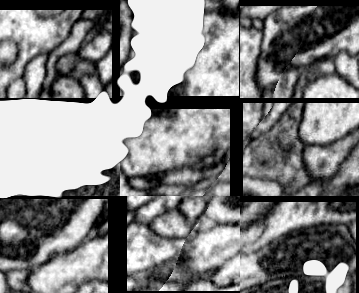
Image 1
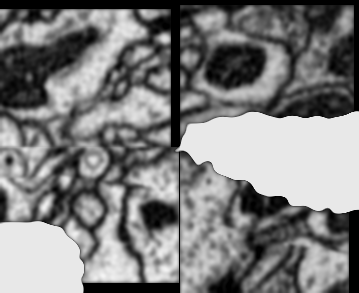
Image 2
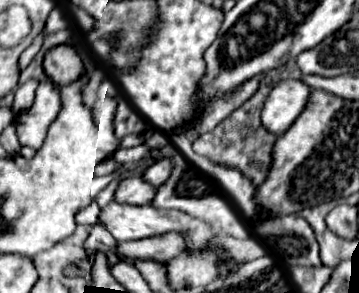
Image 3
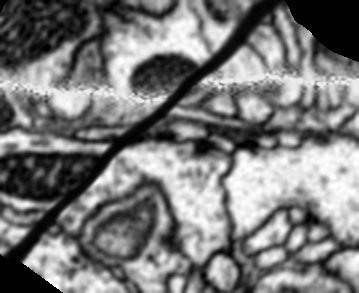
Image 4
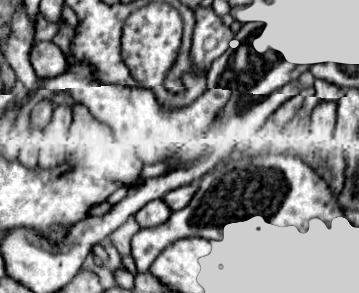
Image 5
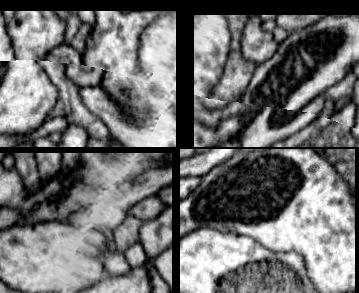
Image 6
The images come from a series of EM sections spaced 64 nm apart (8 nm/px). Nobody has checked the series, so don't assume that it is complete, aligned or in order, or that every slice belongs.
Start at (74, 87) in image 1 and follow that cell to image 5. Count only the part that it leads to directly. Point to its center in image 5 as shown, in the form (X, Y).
(49, 62)

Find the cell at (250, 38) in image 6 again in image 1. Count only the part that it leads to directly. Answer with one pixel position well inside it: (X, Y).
(190, 87)

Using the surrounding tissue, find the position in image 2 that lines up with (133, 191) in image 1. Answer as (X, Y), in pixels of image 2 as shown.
(152, 33)

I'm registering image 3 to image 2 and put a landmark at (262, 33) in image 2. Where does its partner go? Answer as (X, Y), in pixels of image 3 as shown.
(216, 168)

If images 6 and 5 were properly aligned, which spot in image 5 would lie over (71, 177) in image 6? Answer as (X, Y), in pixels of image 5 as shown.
(71, 171)

